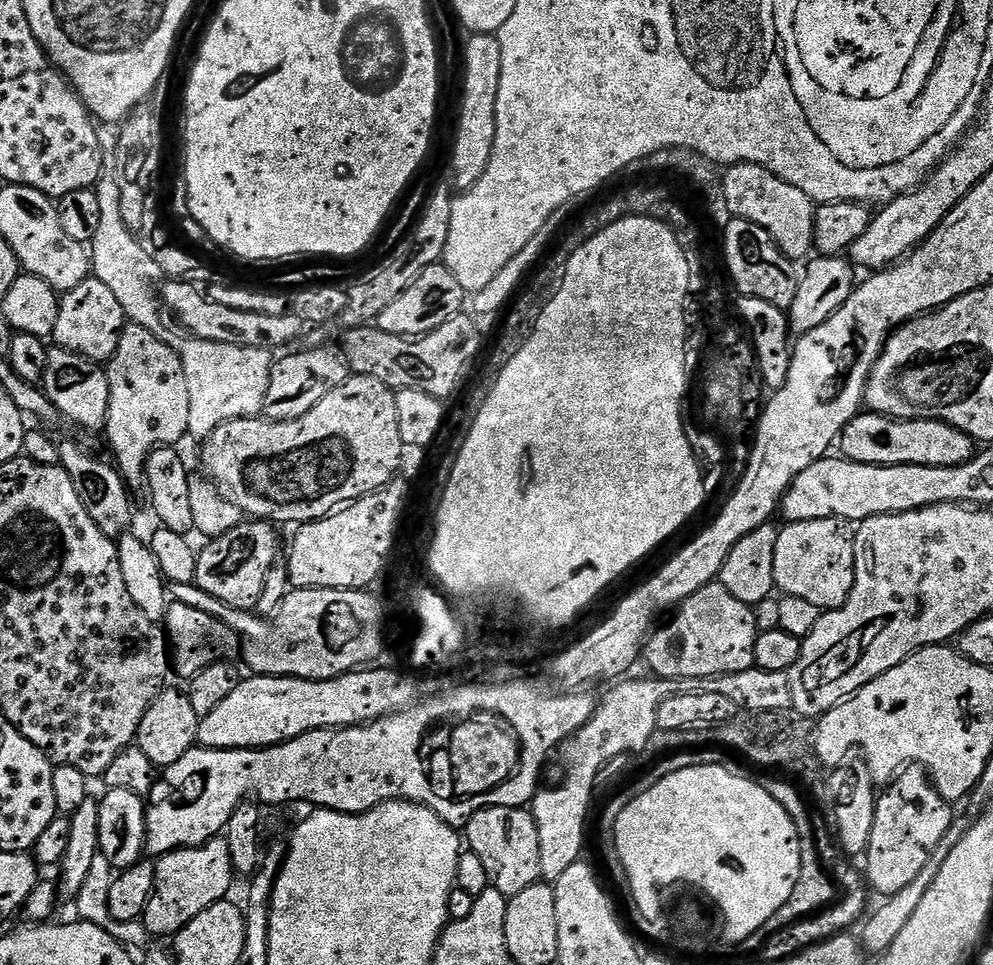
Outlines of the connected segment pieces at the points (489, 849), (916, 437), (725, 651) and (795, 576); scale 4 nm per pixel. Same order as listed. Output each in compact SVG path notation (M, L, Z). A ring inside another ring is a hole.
M527 807L480 808L478 814L468 819L466 844L471 852L478 854L482 866L486 866L489 885L498 889L503 896L522 894L526 886L541 879L542 846L536 820Z
M864 410L844 428L838 441L838 452L843 459L859 464L958 466L972 459L974 441L962 430L937 420L891 420L888 416Z
M718 582L707 584L702 590L698 590L684 603L675 609L673 618L669 624L661 623L651 633L650 639L645 643L642 653L643 659L648 659L648 664L653 668L655 675L662 680L708 680L711 676L725 676L726 674L738 674L754 667L754 646L758 635L756 628L756 616L753 605L746 602L738 602L726 586Z
M822 518L797 524L785 523L779 529L780 537L774 546L774 582L784 596L802 598L821 610L841 608L850 598L850 590L856 581L856 533L847 520Z

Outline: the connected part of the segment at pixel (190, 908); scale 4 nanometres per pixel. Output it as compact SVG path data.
M224 839L207 840L197 848L179 848L159 857L156 865L156 889L142 917L142 925L152 936L175 937L202 910L225 899L232 888L234 873L230 862L230 846Z

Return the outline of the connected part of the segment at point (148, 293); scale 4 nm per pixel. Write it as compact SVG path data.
M108 126L97 127L96 133L102 146L103 175L101 175L100 181L96 183L94 191L98 194L98 206L102 209L102 219L100 219L98 225L98 234L94 234L90 245L91 275L95 279L106 282L106 286L110 286L110 291L117 296L118 303L122 305L125 317L131 323L138 326L146 326L146 330L153 332L159 340L169 344L178 354L178 358L182 362L182 370L186 374L186 390L190 390L188 436L191 439L194 438L197 442L203 442L212 435L214 430L218 430L218 426L222 426L226 422L231 420L251 420L259 417L263 413L264 403L266 402L266 390L270 386L270 374L272 373L272 365L274 363L273 353L267 348L243 348L233 344L219 344L209 340L189 338L179 331L176 331L177 333L171 332L164 325L164 320L160 317L160 312L162 313L162 300L158 295L158 288L155 288L155 284L156 280L163 281L165 274L158 266L158 262L154 262L152 253L142 250L139 239L134 235L133 229L129 228L128 224L122 220L122 213L119 209L121 195L119 194L115 172L117 169L115 161L117 133Z

